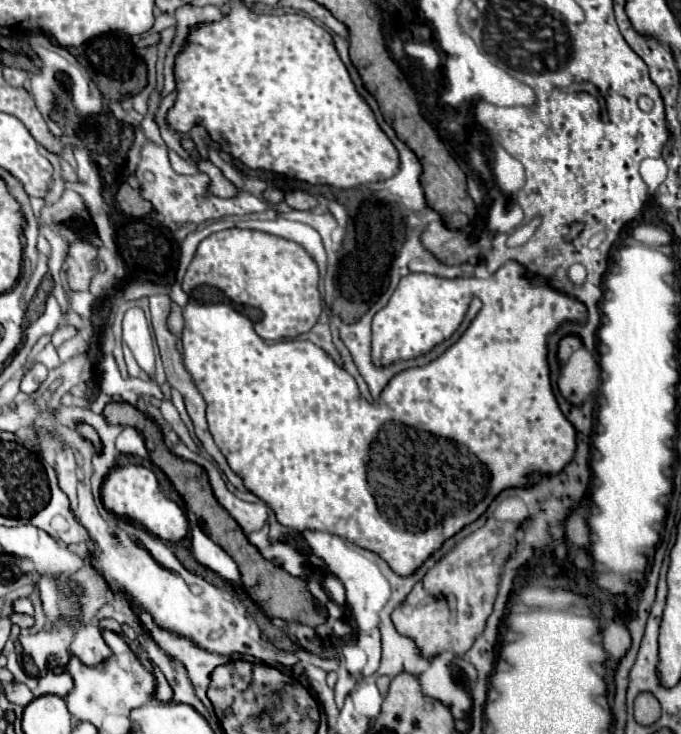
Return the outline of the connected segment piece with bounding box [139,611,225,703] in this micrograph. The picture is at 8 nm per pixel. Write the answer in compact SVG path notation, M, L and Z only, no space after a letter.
M139 611L139 617L141 617L141 623L143 627L151 633L151 637L157 641L157 645L173 659L181 661L185 667L187 667L187 673L189 673L189 679L195 687L195 693L199 699L205 699L207 703L207 687L209 687L209 679L211 679L211 673L217 665L225 663L225 657L221 655L213 655L205 649L199 649L195 647L189 639L181 637L181 635L173 635L161 627L157 627L153 621L151 621L151 615L147 613L141 613Z

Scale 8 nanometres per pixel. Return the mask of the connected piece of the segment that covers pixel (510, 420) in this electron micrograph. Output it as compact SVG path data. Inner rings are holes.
M507 261L489 279L471 281L475 283L475 291L469 291L467 277L447 279L427 273L409 273L399 281L389 303L373 317L373 341L379 341L383 367L397 363L397 359L425 355L443 343L445 337L451 337L463 323L473 299L471 293L483 301L483 309L471 321L463 337L441 357L425 367L395 375L389 387L383 389L381 403L377 405L365 401L357 381L344 367L339 367L321 347L307 339L263 341L255 333L249 317L223 303L189 303L183 309L183 365L207 403L209 431L229 467L243 479L249 491L275 511L281 525L339 535L377 553L397 575L409 577L425 559L441 549L449 537L477 521L503 489L529 487L537 475L557 475L557 471L563 471L571 463L577 449L577 435L557 405L547 361L547 339L543 337L553 335L563 323L585 323L585 305L551 287L543 275L529 277L527 269L517 261ZM465 447L487 465L489 471L485 471Z

